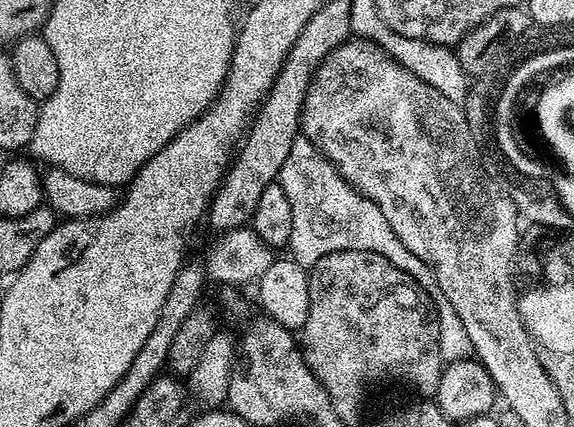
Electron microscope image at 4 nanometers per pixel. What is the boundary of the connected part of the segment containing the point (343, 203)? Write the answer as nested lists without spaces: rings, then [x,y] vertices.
[[[303,134],[297,136],[286,162],[282,162],[278,183],[282,190],[286,190],[286,198],[290,198],[292,229],[287,247],[292,248],[291,255],[296,262],[311,266],[318,262],[318,258],[334,254],[338,250],[366,250],[382,254],[390,262],[394,262],[398,270],[414,277],[416,283],[427,292],[440,316],[438,350],[444,361],[466,360],[473,355],[466,326],[462,326],[462,318],[458,318],[454,306],[450,306],[450,298],[442,294],[442,286],[438,286],[438,278],[434,278],[430,266],[426,266],[426,262],[422,262],[418,254],[410,254],[410,250],[402,246],[398,234],[390,230],[390,222],[386,222],[382,210],[378,210],[373,200],[344,181],[340,171],[327,160],[314,141]]]

